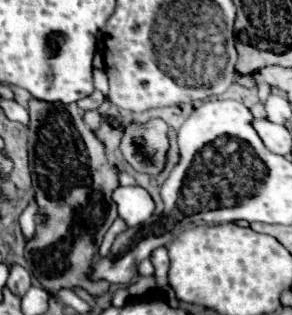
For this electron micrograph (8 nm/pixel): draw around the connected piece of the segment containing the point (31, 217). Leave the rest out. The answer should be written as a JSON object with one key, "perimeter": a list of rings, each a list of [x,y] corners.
{"perimeter":[[[33,199],[19,218],[22,233],[26,242],[35,235],[36,221],[39,219],[38,205]]]}

